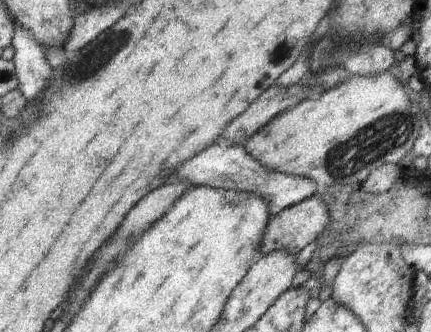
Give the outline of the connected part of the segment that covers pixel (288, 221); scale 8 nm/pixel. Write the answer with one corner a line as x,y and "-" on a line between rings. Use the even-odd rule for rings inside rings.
316,194
290,209
285,209
279,214
274,214
272,222
267,227
265,238
261,243
263,255
285,249
288,253
297,254
304,250
308,244
315,242
327,230
331,222
331,211
320,194

